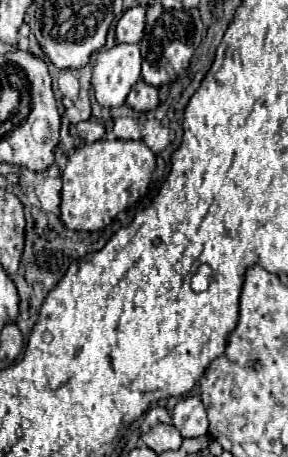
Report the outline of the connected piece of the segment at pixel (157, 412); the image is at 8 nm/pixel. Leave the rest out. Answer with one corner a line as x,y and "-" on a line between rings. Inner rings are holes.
153,407
153,409
149,409
147,415
145,415
145,419
143,419
143,423
141,423
141,431
145,433
153,425
157,425
157,423
171,423
171,417
169,417
169,413
167,413
165,407

